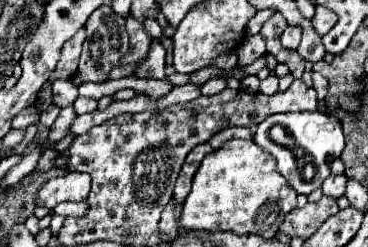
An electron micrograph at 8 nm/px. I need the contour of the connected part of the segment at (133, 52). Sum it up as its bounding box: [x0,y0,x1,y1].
[122,17,152,65]

